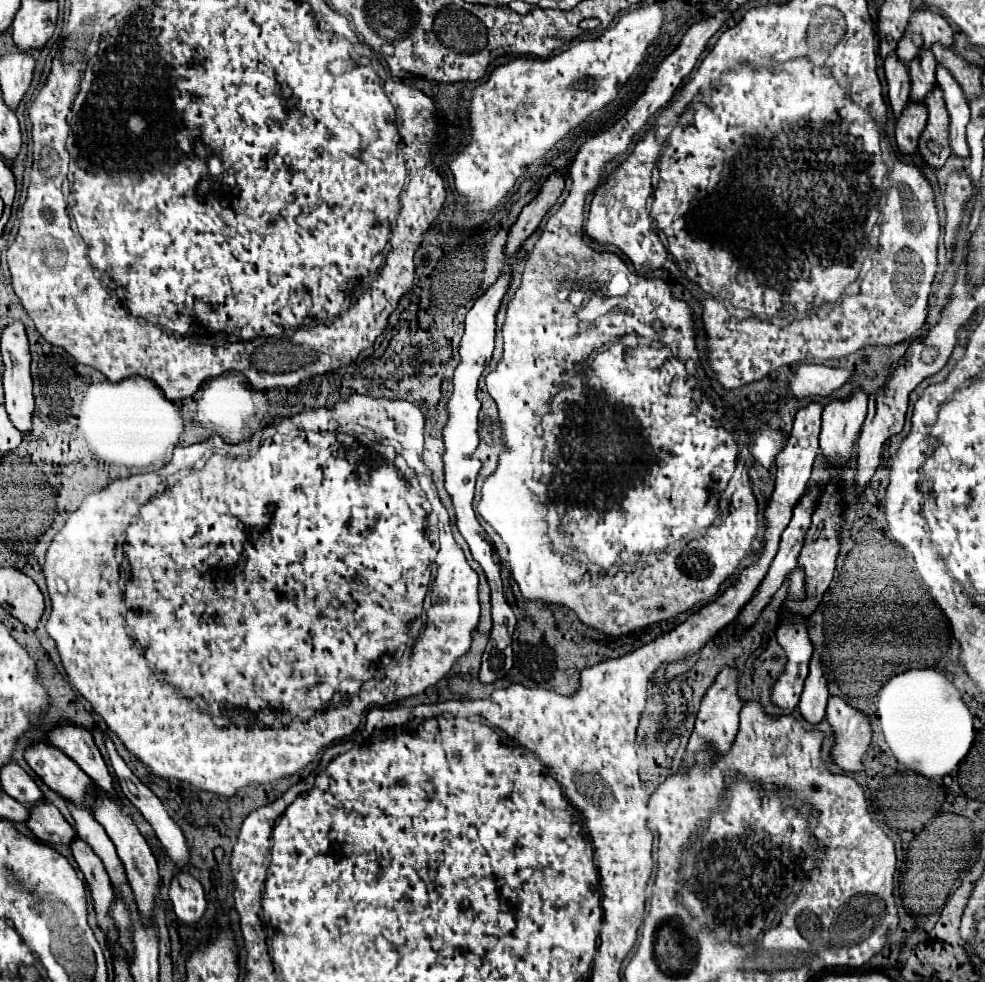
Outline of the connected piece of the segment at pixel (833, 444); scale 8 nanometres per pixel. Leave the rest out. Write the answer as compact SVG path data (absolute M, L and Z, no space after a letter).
M855 389L853 397L849 397L847 401L833 401L823 409L819 449L831 467L845 467L847 461L851 459L855 441L857 441L861 425L865 421L865 413L867 413L867 395L861 389Z

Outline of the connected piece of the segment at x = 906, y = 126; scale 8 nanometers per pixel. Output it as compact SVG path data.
M909 99L907 107L901 111L895 123L897 145L903 155L917 153L917 141L925 129L925 123L927 123L927 107L923 103Z

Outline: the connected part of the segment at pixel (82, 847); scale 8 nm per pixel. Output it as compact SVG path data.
M79 837L73 839L71 843L71 853L81 869L81 873L85 875L93 901L95 901L95 911L97 911L97 921L99 927L107 933L107 935L115 935L115 929L111 927L111 917L107 915L109 905L113 901L113 885L109 881L109 875L103 867L103 861L99 861L99 857L95 857L93 849Z

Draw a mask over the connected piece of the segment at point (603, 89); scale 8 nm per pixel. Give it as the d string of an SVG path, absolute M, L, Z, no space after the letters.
M659 5L641 7L621 15L621 19L607 29L599 39L581 41L565 53L549 59L511 59L507 65L493 69L489 81L473 91L471 97L471 143L451 159L449 167L455 177L455 189L465 197L469 215L491 211L501 197L505 197L515 181L525 173L525 167L545 155L559 139L567 137L589 113L603 109L617 97L621 81L627 81L637 65L643 61L647 47L659 35L663 23L663 9Z

